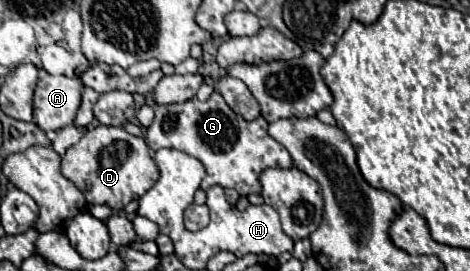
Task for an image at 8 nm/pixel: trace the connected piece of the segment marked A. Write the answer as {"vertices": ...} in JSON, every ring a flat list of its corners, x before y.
{"vertices":[[43,73,39,77,33,99,33,115,43,131,55,131,71,125,75,121,79,105,81,85,77,79,49,73]]}

